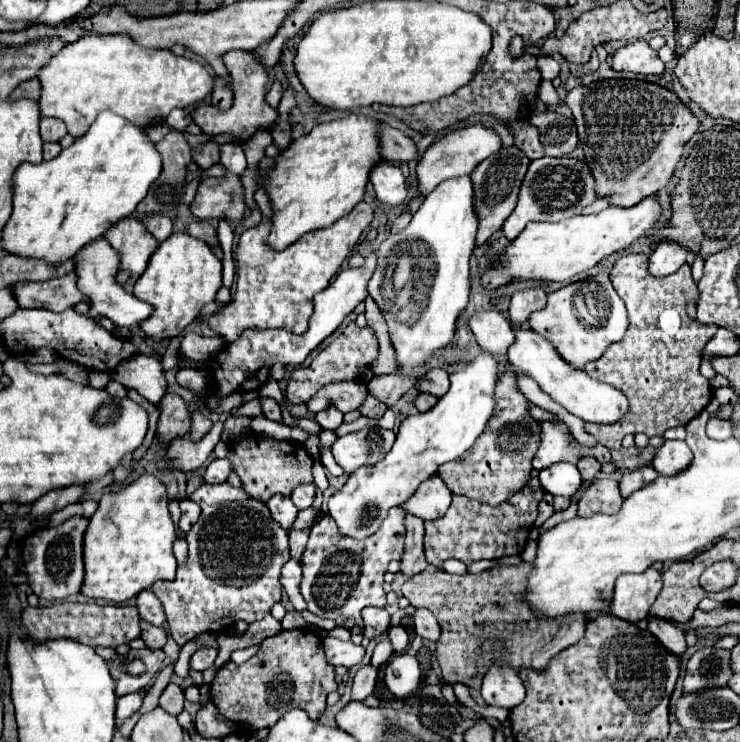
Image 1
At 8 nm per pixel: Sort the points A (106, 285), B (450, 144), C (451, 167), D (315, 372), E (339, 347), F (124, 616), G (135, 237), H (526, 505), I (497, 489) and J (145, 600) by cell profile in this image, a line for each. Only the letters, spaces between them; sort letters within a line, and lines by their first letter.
A
B C
D E
F
G
H
I
J

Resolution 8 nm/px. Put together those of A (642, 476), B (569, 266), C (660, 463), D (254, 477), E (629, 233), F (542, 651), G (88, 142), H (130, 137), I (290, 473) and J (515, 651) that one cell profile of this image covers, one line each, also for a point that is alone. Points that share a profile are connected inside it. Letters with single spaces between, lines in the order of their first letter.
A
B E
C
D I
F J
G H

